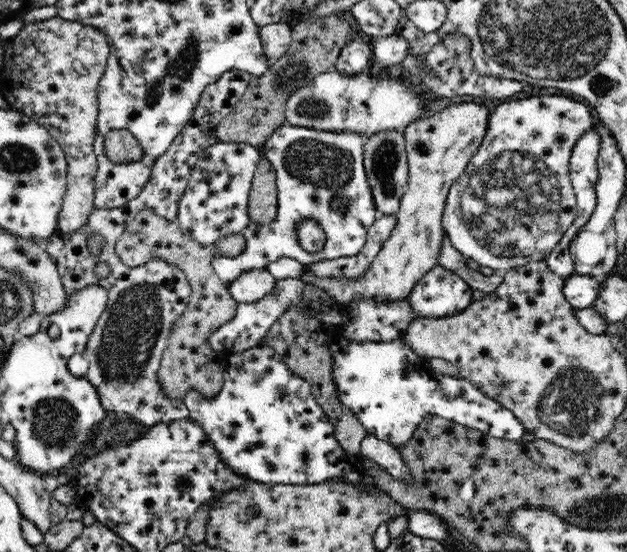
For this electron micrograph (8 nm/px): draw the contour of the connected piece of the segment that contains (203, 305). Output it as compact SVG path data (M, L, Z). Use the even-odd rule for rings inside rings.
M143 209L135 215L125 231L115 243L115 252L119 259L131 267L143 265L145 262L161 259L181 268L185 272L192 295L181 320L172 327L168 345L163 352L160 367L157 371L161 390L169 398L183 400L187 390L197 390L201 396L217 395L224 385L224 373L220 357L209 346L209 335L215 333L221 325L234 319L238 303L229 293L225 282L214 273L212 259L215 255L230 257L240 254L246 246L245 238L240 233L225 235L217 239L213 245L201 245L192 240L179 227L177 222L169 221L157 215L151 209Z

